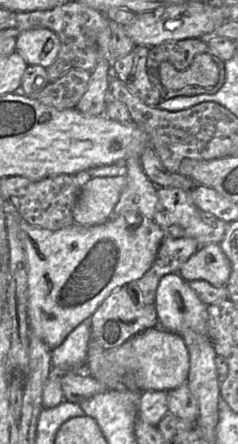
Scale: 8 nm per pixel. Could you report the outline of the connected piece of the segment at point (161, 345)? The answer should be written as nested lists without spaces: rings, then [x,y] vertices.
[[[161,327],[133,336],[117,349],[105,351],[106,359],[120,373],[134,371],[139,391],[171,391],[186,383],[189,375],[189,353],[181,335]]]

